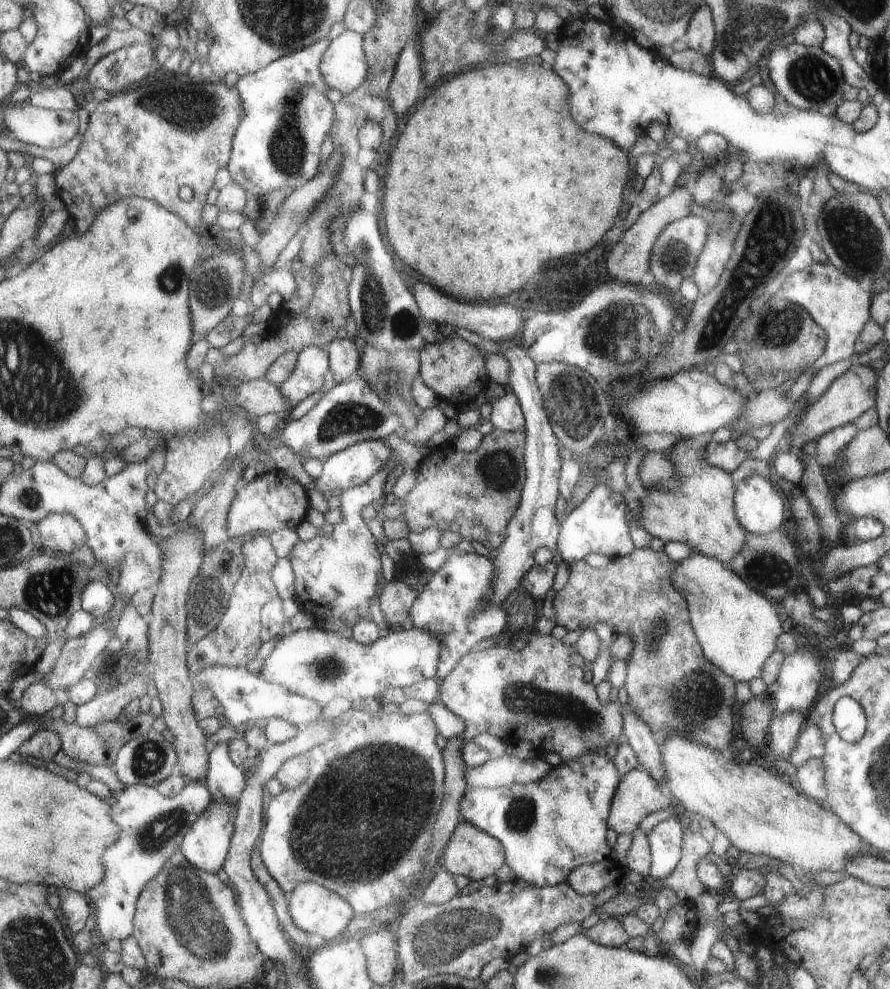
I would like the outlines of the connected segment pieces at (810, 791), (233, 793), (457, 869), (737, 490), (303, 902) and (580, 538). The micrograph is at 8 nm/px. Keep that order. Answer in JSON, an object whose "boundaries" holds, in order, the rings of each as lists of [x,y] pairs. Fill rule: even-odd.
{"boundaries":[[[[821,757],[807,758],[789,781],[806,797],[820,803],[826,795]]],[[[227,744],[210,745],[208,758],[207,782],[213,794],[213,800],[229,798],[239,802],[241,795],[245,792],[248,775],[231,760],[229,746]]],[[[462,822],[454,830],[442,856],[441,869],[470,880],[479,880],[497,872],[503,864],[501,843],[471,822]]],[[[747,476],[734,485],[732,496],[733,516],[747,533],[767,534],[782,527],[783,500],[775,492],[775,486],[771,479],[761,478],[761,476]]],[[[305,881],[298,888],[288,893],[289,908],[293,922],[306,933],[312,933],[324,943],[332,942],[341,933],[347,930],[357,915],[354,907],[346,898],[337,894],[334,890],[325,888],[322,884],[313,881]]],[[[594,486],[587,496],[567,513],[561,524],[558,524],[558,533],[556,538],[556,551],[559,553],[562,561],[570,564],[581,560],[586,554],[597,553],[611,558],[625,556],[633,550],[633,544],[629,539],[629,530],[627,529],[627,508],[623,504],[621,493],[611,492],[605,486]]]]}

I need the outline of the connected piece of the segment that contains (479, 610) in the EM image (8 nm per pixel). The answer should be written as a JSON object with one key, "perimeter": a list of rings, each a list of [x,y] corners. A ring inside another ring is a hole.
{"perimeter":[[[450,554],[447,561],[434,572],[431,582],[421,591],[411,607],[413,626],[421,630],[433,630],[444,638],[443,658],[439,662],[436,677],[445,680],[473,647],[485,638],[503,637],[506,633],[506,616],[501,604],[491,602],[494,567],[492,560],[482,555]]]}

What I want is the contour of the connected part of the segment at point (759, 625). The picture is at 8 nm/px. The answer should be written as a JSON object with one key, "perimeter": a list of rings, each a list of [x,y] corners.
{"perimeter":[[[700,553],[677,562],[669,578],[687,603],[688,618],[705,660],[733,682],[759,677],[765,660],[775,651],[775,638],[787,627],[777,618],[767,597],[751,590],[725,563]]]}

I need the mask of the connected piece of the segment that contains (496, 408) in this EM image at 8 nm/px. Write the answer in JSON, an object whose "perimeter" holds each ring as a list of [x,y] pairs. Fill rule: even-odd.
{"perimeter":[[[510,390],[493,400],[489,420],[495,429],[502,431],[522,430],[525,419],[522,417],[521,404]]]}

